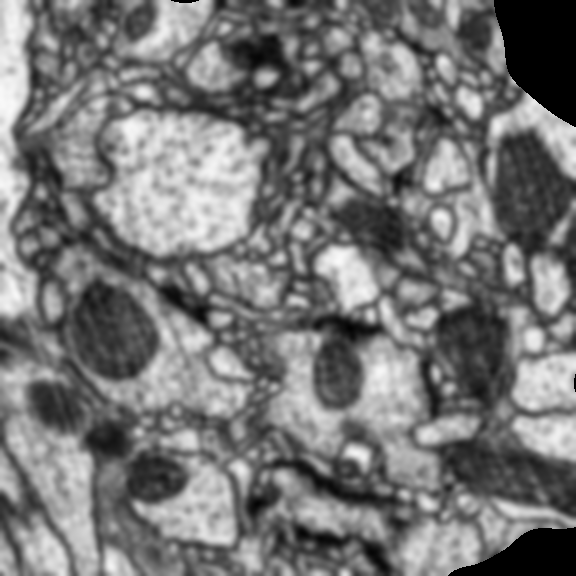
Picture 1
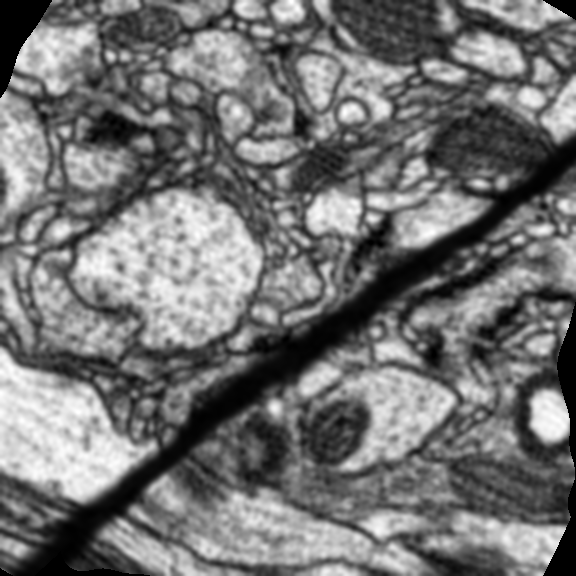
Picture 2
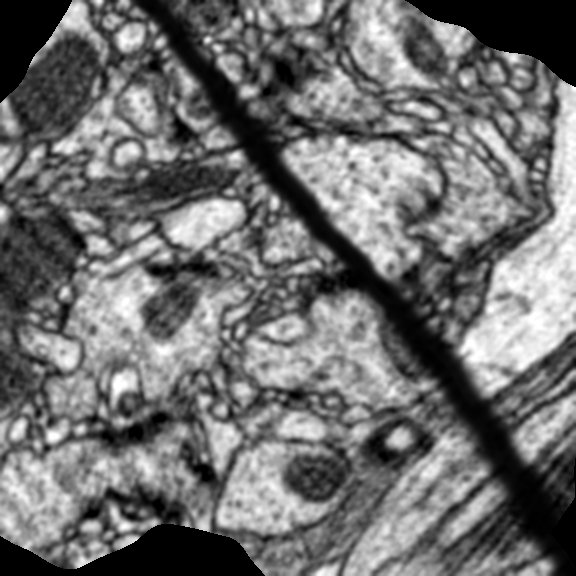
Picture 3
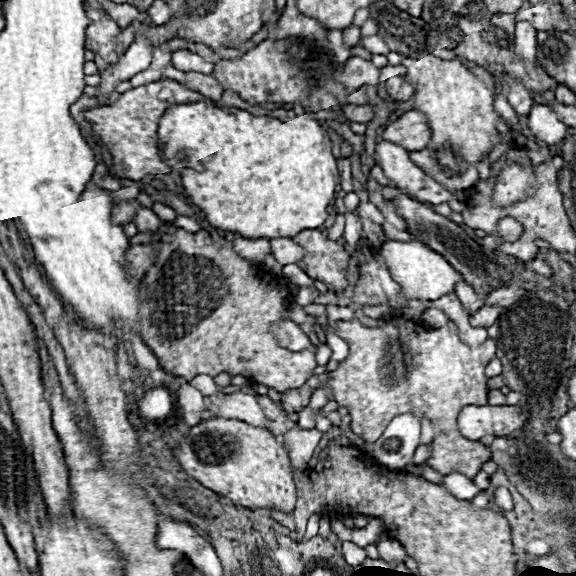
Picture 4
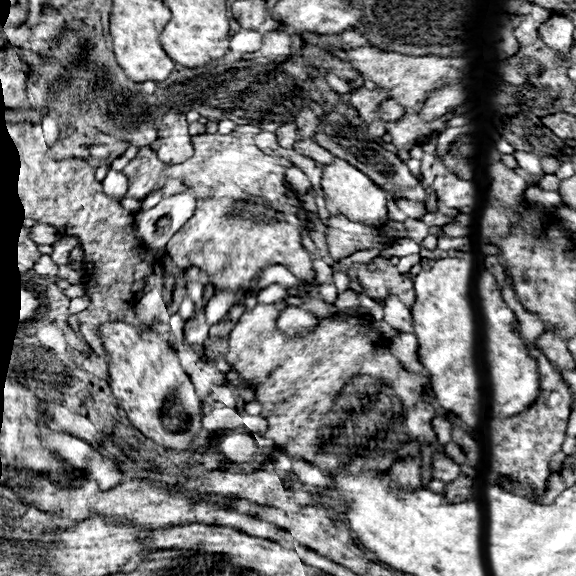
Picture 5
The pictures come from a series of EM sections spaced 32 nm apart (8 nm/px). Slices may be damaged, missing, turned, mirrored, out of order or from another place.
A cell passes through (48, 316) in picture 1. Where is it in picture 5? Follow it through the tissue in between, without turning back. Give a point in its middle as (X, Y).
(409, 469)

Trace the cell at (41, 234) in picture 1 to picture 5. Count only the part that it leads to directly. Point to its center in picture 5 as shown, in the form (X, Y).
(445, 469)

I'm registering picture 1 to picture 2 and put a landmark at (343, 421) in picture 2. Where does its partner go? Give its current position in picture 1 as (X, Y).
(164, 477)

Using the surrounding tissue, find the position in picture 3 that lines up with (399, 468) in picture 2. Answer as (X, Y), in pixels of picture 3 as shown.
(285, 542)

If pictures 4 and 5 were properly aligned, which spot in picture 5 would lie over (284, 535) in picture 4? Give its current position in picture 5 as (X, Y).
(77, 339)

